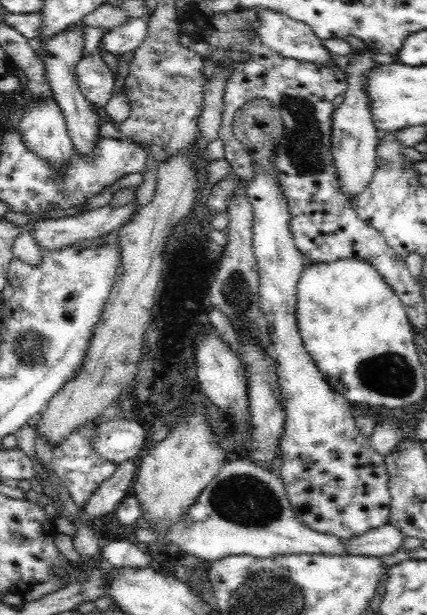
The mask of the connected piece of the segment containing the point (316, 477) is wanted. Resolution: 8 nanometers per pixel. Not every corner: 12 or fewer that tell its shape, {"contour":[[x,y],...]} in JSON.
{"contour":[[266,99],[233,133],[255,159],[260,309],[286,420],[290,506],[341,539],[388,523],[384,457],[301,340],[306,268],[272,168]]}

